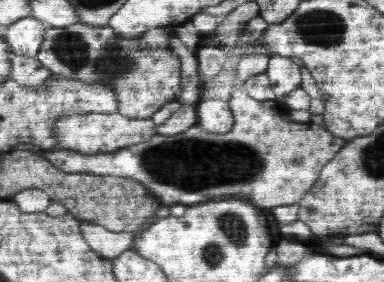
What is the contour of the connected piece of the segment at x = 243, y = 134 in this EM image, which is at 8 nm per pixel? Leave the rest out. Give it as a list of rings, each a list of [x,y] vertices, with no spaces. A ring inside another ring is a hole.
[[[238,86],[228,101],[234,115],[234,124],[229,133],[210,133],[195,124],[173,137],[155,135],[151,139],[119,149],[113,153],[82,155],[68,149],[46,150],[42,153],[53,166],[65,173],[87,173],[95,176],[117,176],[133,178],[147,186],[155,197],[166,205],[184,204],[192,206],[213,198],[231,196],[246,197],[247,201],[260,209],[298,203],[318,181],[321,169],[339,153],[348,141],[327,132],[324,126],[313,121],[296,122],[277,100],[257,101]]]

